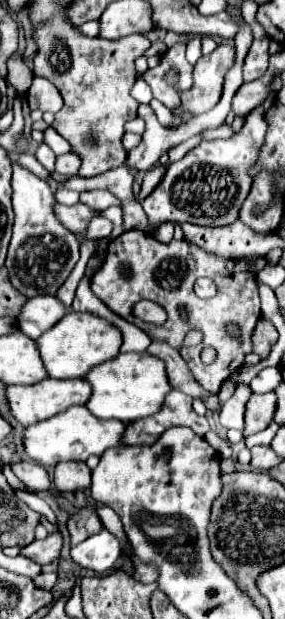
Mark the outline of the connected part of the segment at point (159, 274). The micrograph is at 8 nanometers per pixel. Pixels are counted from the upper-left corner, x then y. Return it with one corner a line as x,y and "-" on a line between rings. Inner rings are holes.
132,229
122,233
118,239
114,239
108,245
106,259
102,267
94,273
90,287
92,291
120,317
132,321
132,307
142,301
160,301
160,305
166,309
166,323
164,327
158,325
142,325
142,331
146,331
152,339
162,339
176,347
182,357
186,359
190,371
194,371
194,377
206,387
206,391
218,393
222,381
226,381
232,373
236,373
244,365
244,357
252,353
252,331
260,319
260,297
258,297
258,281
256,273
252,271
252,263
258,259
258,255
250,257
238,257
238,259
222,259
220,255
208,253
202,247
188,243
188,241
176,241
160,243
154,235
-
122,267
128,269
128,275
122,273
-
198,277
210,277
218,293
212,299
200,299
192,291
194,281
-
180,311
186,311
188,317
182,317
-
226,323
238,323
240,325
240,339
234,339
226,331
-
190,329
200,329
204,333
204,339
198,347
184,347
182,339
-
204,347
214,347
218,351
218,359
214,365
204,365
200,361
200,351

